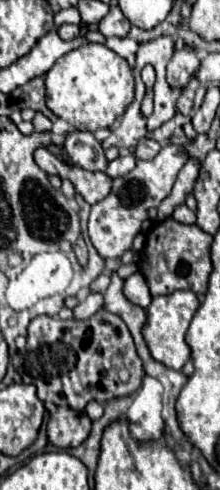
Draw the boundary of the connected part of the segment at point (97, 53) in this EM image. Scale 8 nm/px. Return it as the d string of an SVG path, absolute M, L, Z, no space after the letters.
M85 44L61 56L45 74L47 108L69 122L75 130L95 132L109 128L133 102L133 72L125 58L117 56L105 44Z

